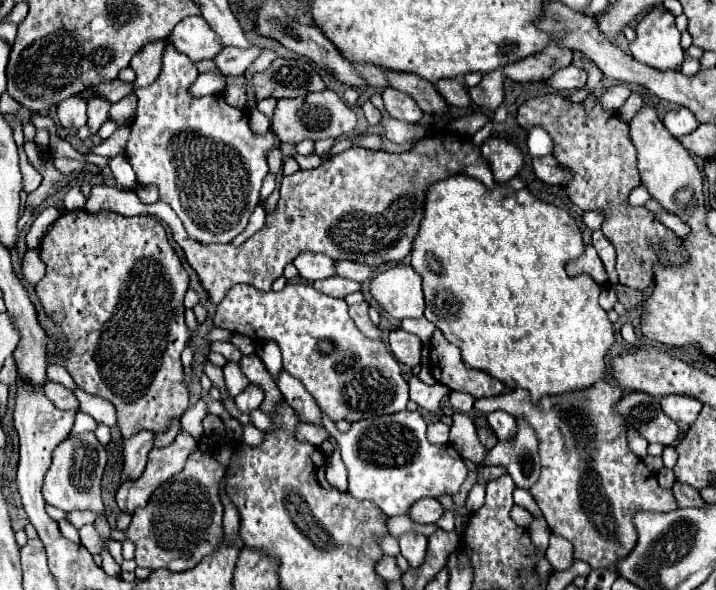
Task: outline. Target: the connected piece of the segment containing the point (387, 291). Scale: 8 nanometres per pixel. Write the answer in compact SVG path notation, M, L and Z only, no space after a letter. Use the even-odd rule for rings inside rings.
M395 265L381 271L371 281L371 295L395 319L423 317L421 279L411 265Z

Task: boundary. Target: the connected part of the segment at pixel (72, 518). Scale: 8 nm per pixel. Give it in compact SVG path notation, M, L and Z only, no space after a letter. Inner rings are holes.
M71 511L71 513L65 515L65 519L67 519L73 527L81 529L85 523L93 523L93 521L95 521L95 513L91 513L91 511Z

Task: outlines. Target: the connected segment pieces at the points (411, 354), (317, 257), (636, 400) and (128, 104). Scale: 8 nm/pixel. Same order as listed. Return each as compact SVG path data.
M395 329L389 333L389 345L393 355L407 367L417 367L421 361L421 339L403 331Z
M301 253L293 265L297 267L299 275L307 281L317 281L317 279L327 279L335 275L335 261L327 255L321 253Z
M629 393L615 407L631 427L635 427L649 443L661 443L665 447L673 445L681 429L671 417L667 417L659 401L647 393Z
M129 93L129 97L123 97L121 101L111 105L109 119L115 121L119 127L127 125L133 119L133 115L135 115L135 105L137 105L137 97L133 93Z

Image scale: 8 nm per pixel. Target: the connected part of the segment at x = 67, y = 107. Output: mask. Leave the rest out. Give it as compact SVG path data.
M75 95L57 105L57 117L65 129L71 129L71 127L79 129L87 123L85 109L87 109L87 101L83 97Z

